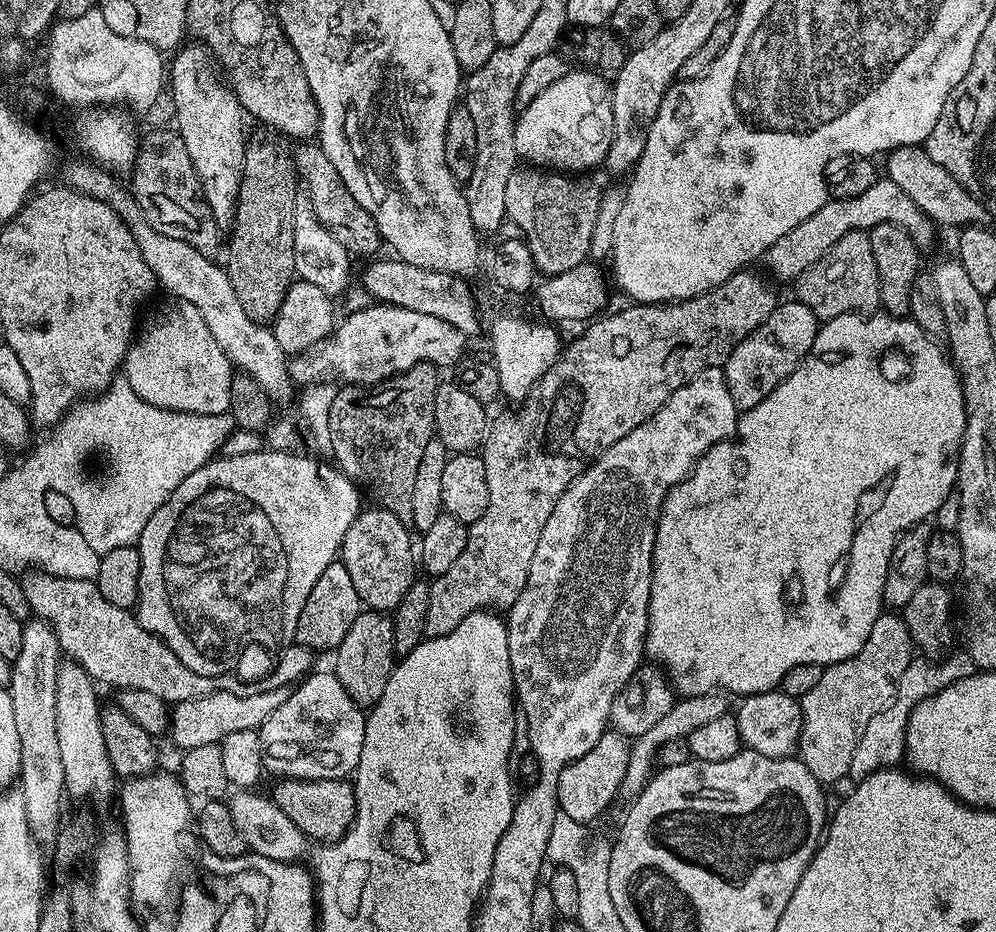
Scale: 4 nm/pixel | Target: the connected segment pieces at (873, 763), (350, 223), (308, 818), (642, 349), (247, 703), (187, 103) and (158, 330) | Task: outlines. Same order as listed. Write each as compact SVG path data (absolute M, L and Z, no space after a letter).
M964 650L954 653L949 660L943 660L936 662L941 662L941 664L934 665L932 669L926 668L925 664L919 660L908 664L899 679L895 698L888 704L888 707L870 718L866 729L863 730L862 738L859 739L858 746L855 747L854 754L851 755L848 776L851 779L854 778L853 781L858 782L869 776L870 773L879 772L883 768L895 767L898 761L900 763L903 761L906 754L904 748L908 714L913 712L915 700L920 694L926 694L932 688L937 688L941 692L943 688L948 688L956 680L971 676L973 672L977 671L972 657Z
M304 142L297 148L300 149L294 152L294 168L298 173L303 195L312 205L318 222L322 222L322 226L330 230L330 234L334 234L338 242L342 242L349 257L375 257L379 253L376 251L382 248L382 241L374 218L366 210L362 210L358 202L354 202L354 194L346 190L346 186L340 180L338 170L334 170L334 164L330 162L330 158L326 158L326 154L320 147L312 142Z
M280 778L275 781L270 798L276 804L278 810L298 830L302 830L309 841L331 842L340 840L346 830L352 825L356 816L356 795L352 784L347 779L343 780L294 780L291 778Z
M756 270L735 272L729 280L722 282L722 286L689 300L681 300L675 304L633 303L628 306L632 308L624 308L621 312L614 313L613 316L601 315L599 318L593 319L585 327L589 328L569 348L567 345L561 351L558 359L542 374L540 381L529 390L528 395L517 407L521 408L513 416L504 416L501 420L493 419L491 421L482 441L482 459L486 466L486 490L490 490L490 502L486 506L486 514L482 514L482 518L475 520L468 528L466 550L462 550L462 554L458 554L454 566L450 566L450 570L446 570L446 574L435 577L431 581L430 610L426 610L426 618L424 619L425 637L431 638L450 634L456 629L458 622L462 622L467 616L475 612L507 610L512 607L513 602L518 598L518 594L522 594L522 590L526 586L526 578L530 574L530 562L534 562L534 550L538 546L538 538L542 538L542 530L546 530L546 521L549 520L550 514L554 514L554 506L558 506L558 498L562 498L564 491L583 474L585 468L601 452L605 452L607 448L614 446L614 442L618 442L618 438L626 438L626 434L630 434L630 430L638 430L638 426L642 426L642 422L649 420L667 402L670 394L674 394L682 386L689 384L702 370L721 367L727 360L728 355L734 350L734 346L738 346L738 342L742 342L742 338L746 338L754 330L758 330L758 326L762 326L762 322L766 322L766 318L770 318L770 314L776 309L778 297L776 297L775 290L758 273L752 271Z
M271 688L265 692L239 696L229 692L211 692L198 698L184 700L175 705L170 712L170 737L180 750L187 750L194 746L219 744L226 738L226 734L235 734L238 730L258 730L286 702L288 688Z
M199 42L185 43L171 57L170 92L171 88L172 108L176 111L174 128L186 146L186 154L190 154L190 162L194 162L204 201L210 206L217 227L231 229L244 169L244 107L222 79L212 53Z
M175 298L169 299L169 304L164 304L148 321L139 325L138 331L133 335L131 344L128 345L128 352L124 356L122 365L123 379L128 381L128 384L134 390L134 394L138 394L138 398L142 398L150 406L158 406L165 408L171 412L189 412L195 416L219 416L222 410L227 409L228 397L222 394L222 380L220 384L220 364L222 365L222 353L218 342L214 342L214 338L209 332L198 330L198 326L202 325L202 314L198 314L198 309L190 302L178 300Z

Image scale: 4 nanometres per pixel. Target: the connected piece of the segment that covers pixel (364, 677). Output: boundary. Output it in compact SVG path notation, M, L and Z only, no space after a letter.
M361 610L358 618L354 618L354 626L346 630L346 638L342 638L342 642L335 648L335 656L334 671L338 682L342 682L351 700L357 705L371 708L385 693L386 682L398 660L391 615Z

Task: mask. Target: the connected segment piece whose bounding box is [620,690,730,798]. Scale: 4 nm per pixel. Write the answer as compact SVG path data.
M717 690L697 696L680 696L673 702L669 713L661 721L650 726L650 730L646 730L646 734L637 736L632 740L630 762L626 762L626 778L622 778L621 793L625 797L628 795L628 798L639 796L654 775L654 769L658 764L658 753L662 745L671 740L686 738L690 734L694 734L694 730L698 730L710 722L715 722L717 718L729 715L730 708L728 708L727 699L729 700L729 697L723 691Z

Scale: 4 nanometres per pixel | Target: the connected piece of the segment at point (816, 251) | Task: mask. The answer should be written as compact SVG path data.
M880 178L874 186L870 186L870 190L858 194L858 198L829 199L818 211L810 214L806 222L794 226L790 234L782 234L782 238L778 238L778 242L774 242L774 246L764 252L762 264L778 279L794 282L807 268L814 266L814 262L821 260L834 246L834 242L838 242L838 238L851 232L870 230L879 224L897 224L906 229L916 247L921 250L927 250L932 244L933 221L911 198L902 194L902 190L898 190L892 180Z

